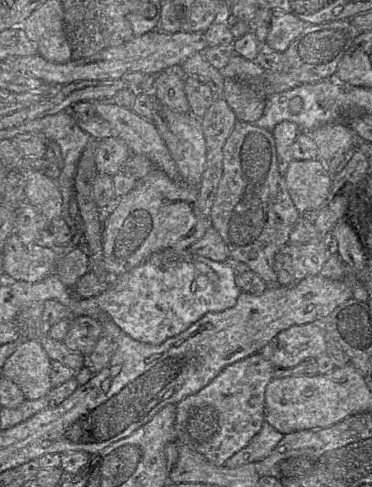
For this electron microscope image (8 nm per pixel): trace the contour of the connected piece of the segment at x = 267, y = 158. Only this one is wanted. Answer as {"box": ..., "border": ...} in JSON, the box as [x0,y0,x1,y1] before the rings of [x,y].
{"box":[210,120,300,287],"border":[[[237,120],[223,146],[223,173],[210,211],[212,227],[221,235],[228,250],[229,260],[247,264],[265,281],[267,287],[280,286],[274,271],[274,257],[289,243],[290,233],[300,216],[278,168],[272,131],[258,127],[254,123]]]}

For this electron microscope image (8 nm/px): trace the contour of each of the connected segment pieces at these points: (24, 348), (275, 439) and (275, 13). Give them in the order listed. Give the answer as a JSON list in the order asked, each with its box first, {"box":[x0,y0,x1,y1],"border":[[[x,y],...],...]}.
[{"box":[2,340,51,400],"border":[[[25,340],[7,358],[2,376],[15,383],[27,400],[48,394],[51,384],[51,359],[37,340]]]},{"box":[224,421,283,468],"border":[[[264,421],[259,432],[244,448],[231,456],[224,466],[236,468],[258,462],[266,458],[282,438],[283,434],[281,432]]]},{"box":[261,9,308,53],"border":[[[281,9],[271,10],[271,26],[261,47],[284,53],[308,26],[306,22]]]}]

